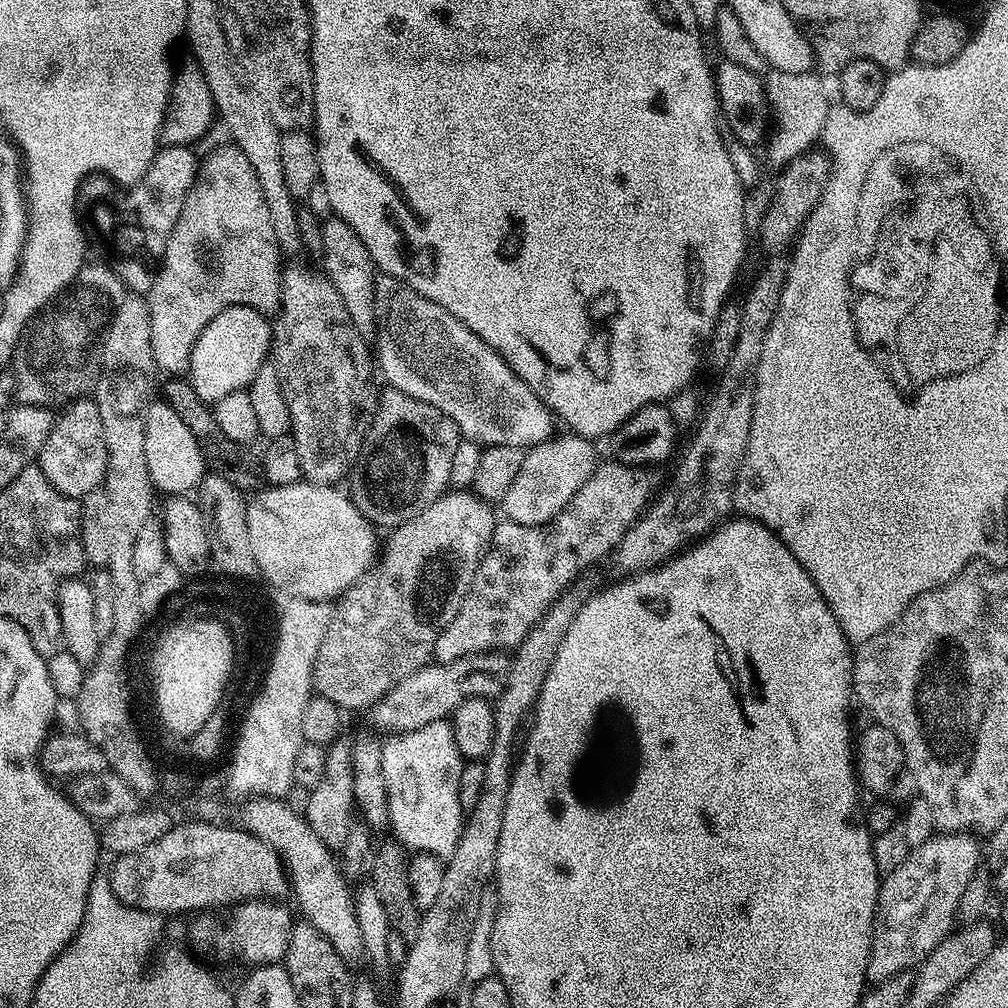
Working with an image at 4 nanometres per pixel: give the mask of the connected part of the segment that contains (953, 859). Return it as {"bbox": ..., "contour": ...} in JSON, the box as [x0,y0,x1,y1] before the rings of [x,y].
{"bbox":[868,832,982,982],"contour":[[[940,832],[922,846],[911,849],[898,870],[880,881],[876,918],[872,922],[872,953],[868,980],[879,982],[899,972],[915,969],[947,938],[957,923],[962,890],[982,864],[982,844],[967,832]]]}

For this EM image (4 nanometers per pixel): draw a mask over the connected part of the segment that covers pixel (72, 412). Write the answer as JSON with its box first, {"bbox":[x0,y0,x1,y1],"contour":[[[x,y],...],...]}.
{"bbox":[38,399,106,498],"contour":[[[95,399],[73,400],[55,417],[50,434],[40,451],[38,463],[42,474],[50,478],[50,486],[67,496],[79,498],[103,485],[106,474],[106,438],[102,438],[102,417],[98,415]]]}

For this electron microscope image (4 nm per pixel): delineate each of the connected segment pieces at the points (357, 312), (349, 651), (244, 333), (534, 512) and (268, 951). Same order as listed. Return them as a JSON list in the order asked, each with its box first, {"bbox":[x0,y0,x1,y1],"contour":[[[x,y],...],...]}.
[{"bbox":[322,214,378,337],"contour":[[[333,214],[322,223],[322,254],[323,275],[327,276],[334,290],[338,290],[338,295],[342,297],[342,306],[346,306],[346,314],[350,314],[350,322],[354,322],[360,336],[375,337],[374,286],[378,269],[370,258],[370,250],[366,250],[362,238],[358,238],[358,234],[354,234],[354,230],[350,230],[344,220]]]},{"bbox":[312,490,498,710],"contour":[[[449,490],[439,496],[430,506],[426,506],[426,510],[422,510],[417,516],[407,520],[405,524],[395,525],[389,531],[392,533],[389,534],[385,544],[383,541],[382,551],[379,553],[376,563],[365,576],[361,576],[357,584],[350,586],[344,591],[344,595],[335,601],[332,621],[326,630],[326,638],[322,638],[322,646],[318,650],[318,658],[314,662],[312,671],[312,686],[315,695],[330,698],[330,702],[334,702],[341,710],[348,710],[348,708],[368,710],[398,682],[402,682],[402,678],[414,674],[414,670],[418,670],[423,664],[427,664],[433,659],[434,642],[438,642],[438,634],[442,634],[442,630],[446,630],[446,626],[450,626],[450,618],[454,618],[454,614],[458,614],[458,606],[462,606],[462,598],[466,598],[466,594],[470,590],[470,582],[474,582],[474,574],[488,550],[488,543],[492,541],[492,535],[498,523],[498,516],[492,512],[495,512],[493,505],[487,504],[482,497],[476,495],[475,491]]]},{"bbox":[186,308,272,402],"contour":[[[227,308],[218,314],[202,330],[194,350],[190,354],[190,366],[186,373],[186,379],[192,384],[195,394],[205,402],[215,402],[226,398],[226,394],[243,392],[251,384],[254,374],[269,359],[270,345],[272,343],[272,328],[269,321],[261,312],[255,312],[252,308]]]},{"bbox":[502,435,598,525],"contour":[[[553,435],[551,440],[525,451],[522,470],[518,470],[518,478],[514,478],[514,486],[510,486],[502,505],[507,519],[526,525],[550,522],[578,494],[582,482],[590,478],[598,463],[597,445],[585,436],[564,435],[568,436]]]},{"bbox":[188,898,294,966],"contour":[[[253,898],[229,907],[225,911],[228,912],[225,916],[216,916],[220,914],[197,915],[193,919],[196,921],[188,928],[189,934],[192,935],[193,949],[191,948],[191,951],[197,957],[205,956],[205,958],[200,957],[205,961],[217,960],[220,964],[228,964],[231,960],[241,960],[242,963],[248,964],[247,966],[281,963],[284,955],[288,953],[288,939],[294,927],[294,919],[292,920],[291,914],[280,904],[283,903],[272,898]]]}]

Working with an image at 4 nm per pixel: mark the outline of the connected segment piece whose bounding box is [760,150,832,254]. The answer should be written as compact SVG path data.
M823 150L804 152L785 168L779 169L776 185L772 188L772 201L760 220L760 244L768 254L784 254L795 245L808 215L818 206L832 173L832 162Z

